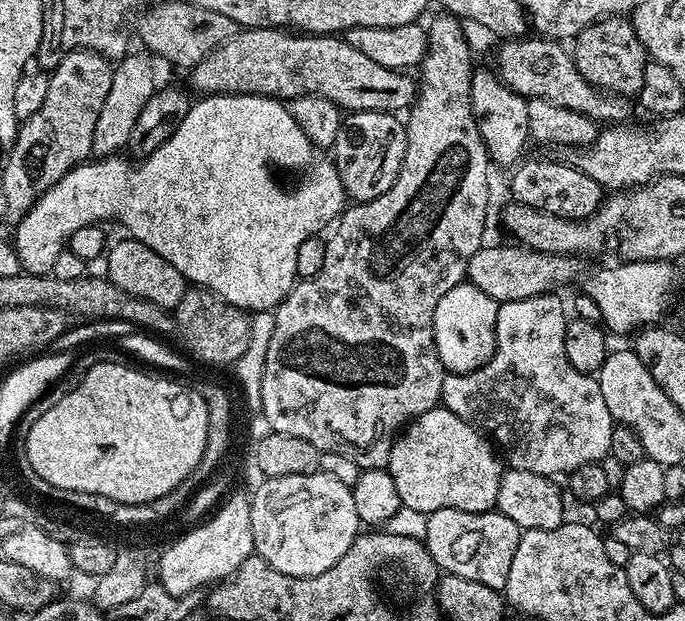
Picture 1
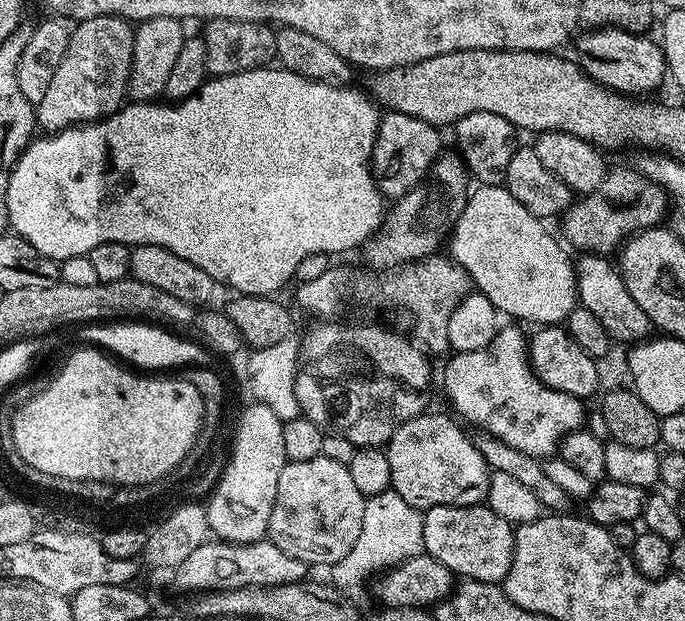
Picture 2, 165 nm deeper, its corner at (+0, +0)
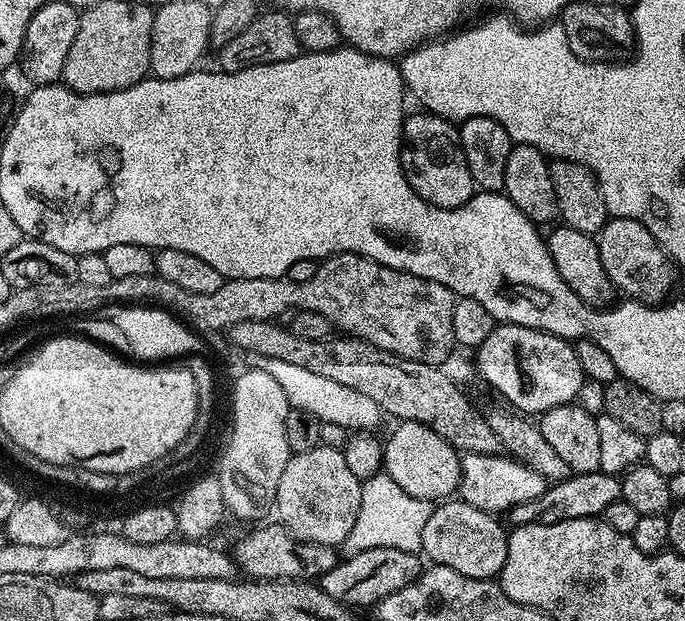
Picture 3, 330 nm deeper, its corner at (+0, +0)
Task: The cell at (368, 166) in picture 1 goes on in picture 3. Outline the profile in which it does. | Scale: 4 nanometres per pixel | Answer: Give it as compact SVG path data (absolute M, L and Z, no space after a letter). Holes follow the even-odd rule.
M416 110L413 116L411 113L404 122L400 161L406 182L427 204L457 208L474 194L470 166L466 166L466 154L462 154L460 145L460 129L451 120L423 110Z

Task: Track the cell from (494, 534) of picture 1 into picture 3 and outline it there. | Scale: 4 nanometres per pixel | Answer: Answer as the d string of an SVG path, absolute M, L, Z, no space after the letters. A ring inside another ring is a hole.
M445 499L433 507L423 527L419 551L425 557L428 555L431 563L450 566L450 570L458 570L458 574L466 574L466 578L490 580L499 577L506 562L508 532L505 525L496 520L499 519L493 513L478 510L478 506L470 506L464 500Z

